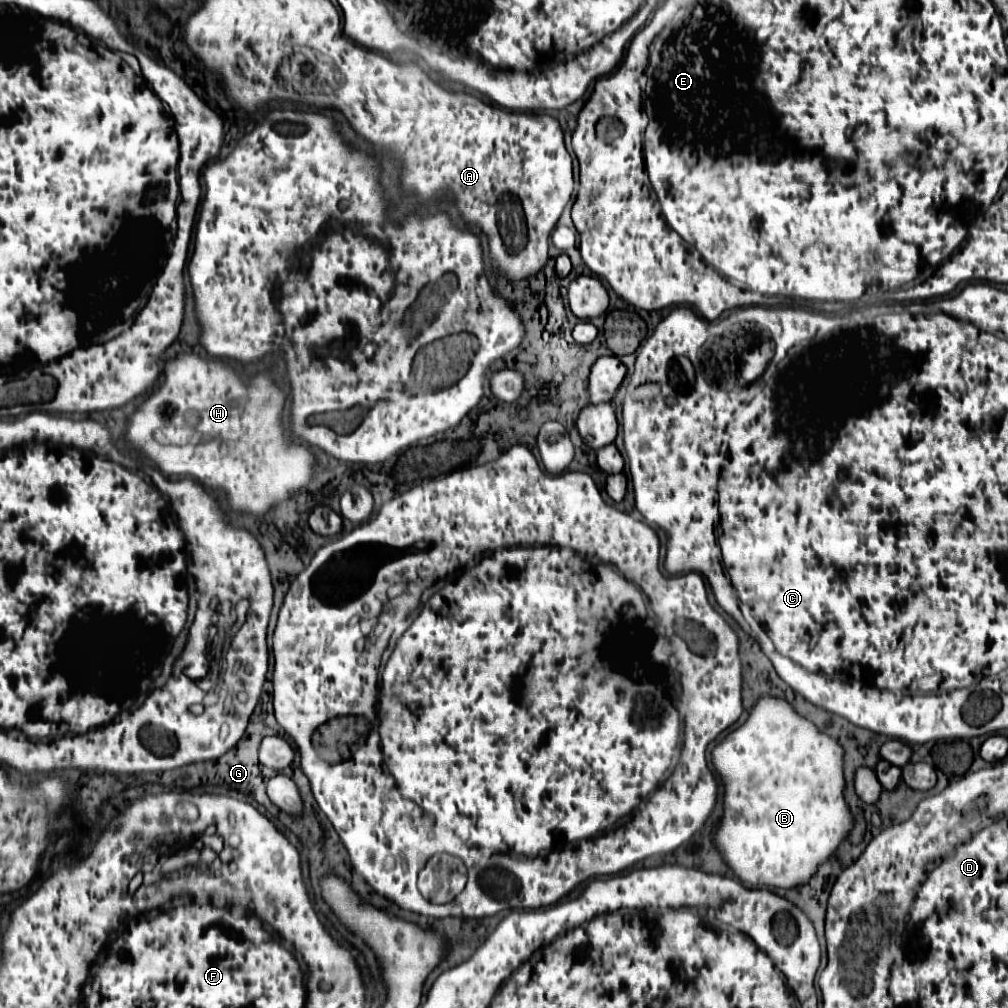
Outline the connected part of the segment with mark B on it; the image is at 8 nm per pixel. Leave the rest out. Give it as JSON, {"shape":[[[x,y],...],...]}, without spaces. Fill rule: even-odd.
{"shape":[[[760,697],[746,723],[714,747],[712,765],[724,785],[724,813],[714,835],[714,847],[746,887],[781,890],[808,885],[818,867],[836,853],[854,827],[854,817],[844,799],[844,747],[800,717],[780,697]]]}

